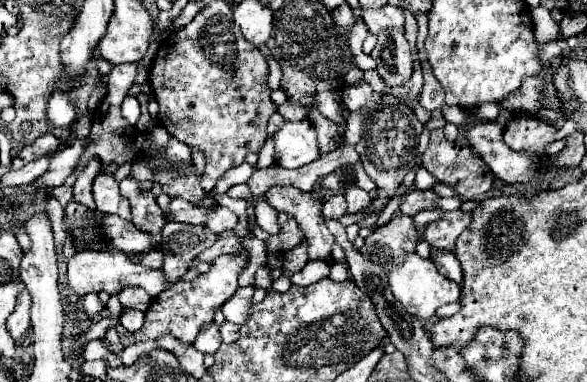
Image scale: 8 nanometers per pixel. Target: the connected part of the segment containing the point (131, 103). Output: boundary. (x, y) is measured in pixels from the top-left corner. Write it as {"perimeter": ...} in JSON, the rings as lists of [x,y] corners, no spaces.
{"perimeter":[[[126,97],[122,103],[122,115],[130,125],[136,125],[138,117],[140,117],[140,103],[136,101],[136,97]]]}

